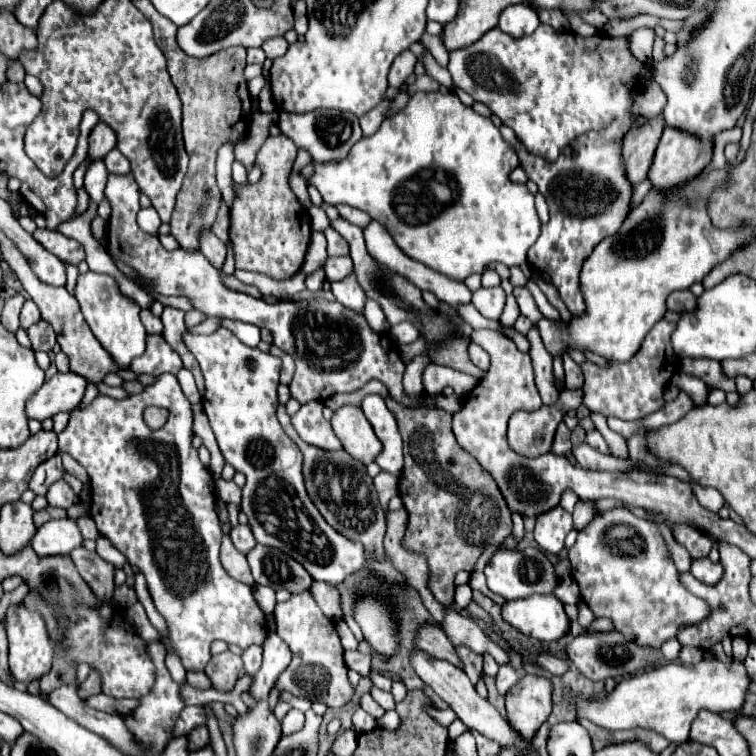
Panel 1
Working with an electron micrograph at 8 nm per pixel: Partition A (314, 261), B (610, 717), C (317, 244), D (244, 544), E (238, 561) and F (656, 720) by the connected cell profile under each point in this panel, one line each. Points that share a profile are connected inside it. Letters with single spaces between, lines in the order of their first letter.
A C
B F
D
E

